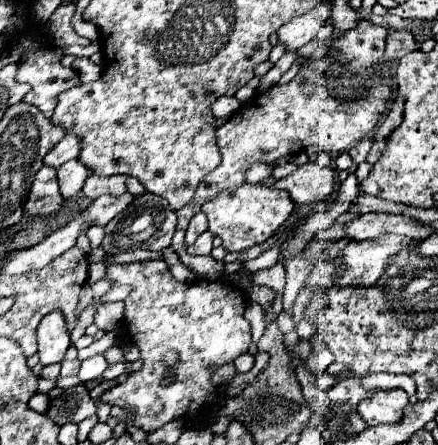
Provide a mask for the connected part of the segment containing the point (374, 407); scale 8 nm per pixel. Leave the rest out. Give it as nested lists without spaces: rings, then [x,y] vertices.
[[[404,390],[378,392],[374,398],[366,398],[358,404],[358,412],[368,426],[378,424],[394,424],[404,416],[404,408],[408,406],[408,394]]]

